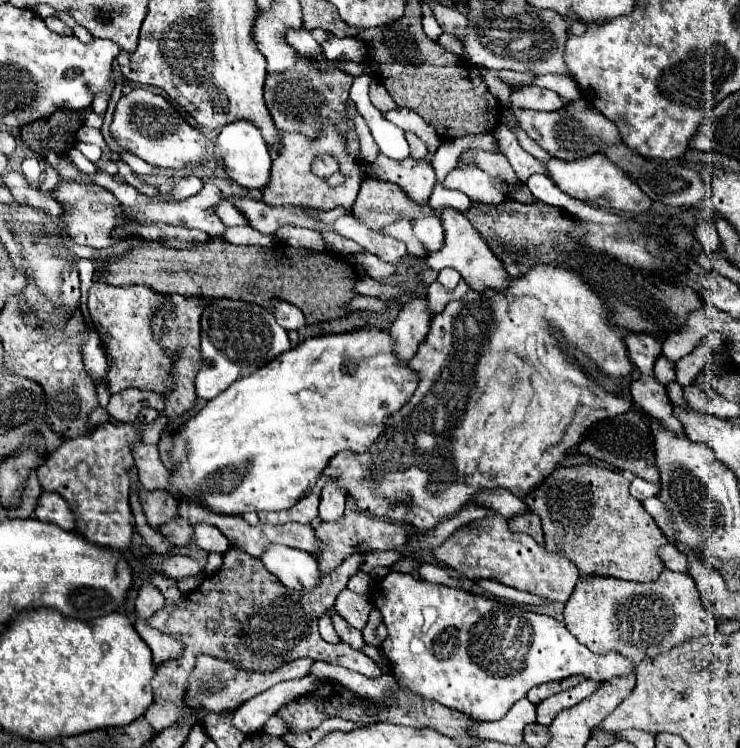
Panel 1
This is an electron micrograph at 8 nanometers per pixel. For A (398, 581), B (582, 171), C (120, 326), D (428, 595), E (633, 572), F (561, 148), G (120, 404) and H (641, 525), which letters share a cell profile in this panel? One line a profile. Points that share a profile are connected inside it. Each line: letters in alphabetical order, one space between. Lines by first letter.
A D
B
C
E H
F
G

